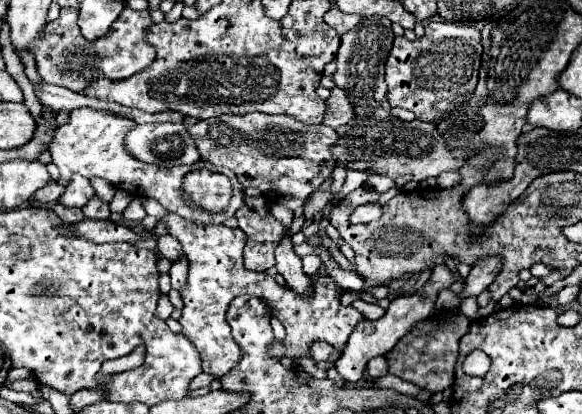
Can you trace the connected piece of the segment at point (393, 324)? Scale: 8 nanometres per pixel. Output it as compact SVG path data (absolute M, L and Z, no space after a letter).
M443 264L443 266L435 266L429 282L427 282L417 294L391 300L385 316L379 318L379 320L359 322L359 326L355 326L355 330L351 332L351 338L349 338L349 342L347 342L341 358L335 362L335 368L337 368L337 372L341 374L343 382L355 384L355 382L363 376L365 366L367 366L367 362L369 362L371 358L387 354L387 350L391 350L391 346L395 346L395 342L397 342L399 338L403 338L403 334L407 334L407 330L411 330L411 326L415 326L415 322L427 320L427 318L435 312L435 298L437 298L439 290L449 288L451 282L453 282L451 270L449 270L445 264Z

